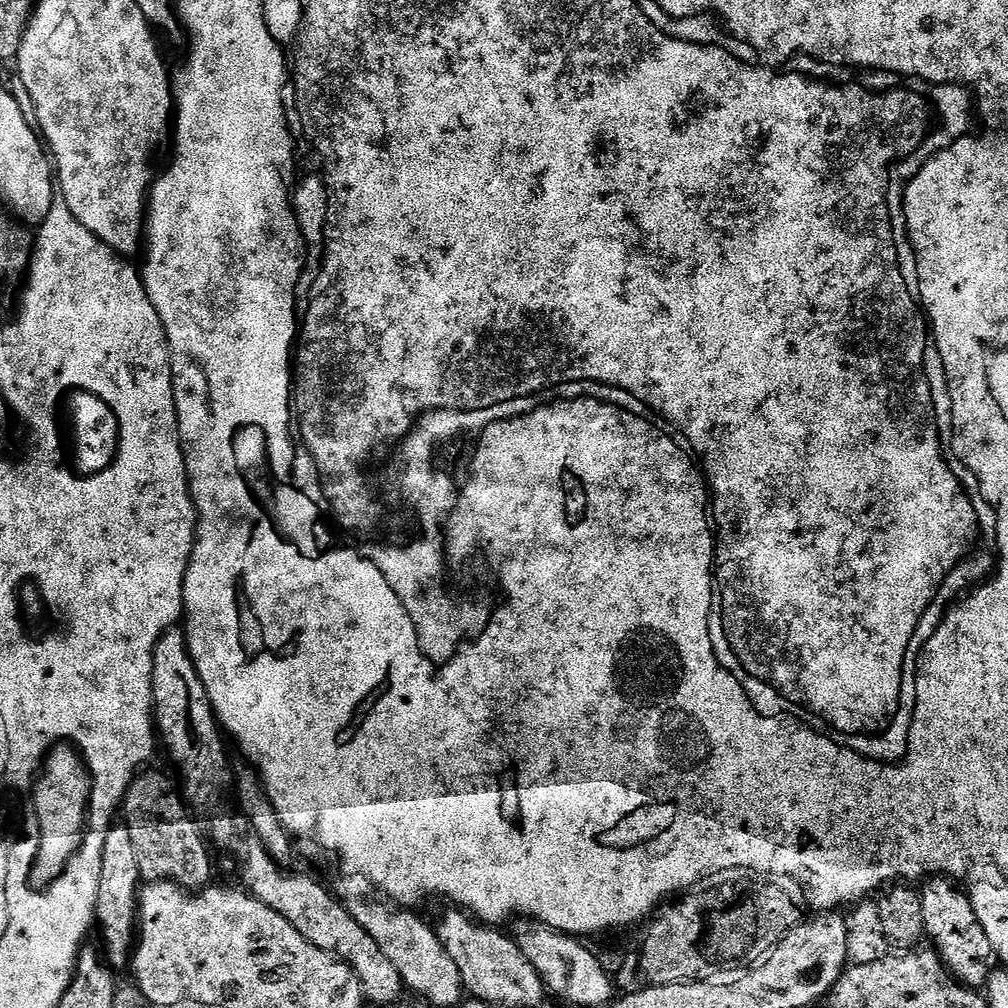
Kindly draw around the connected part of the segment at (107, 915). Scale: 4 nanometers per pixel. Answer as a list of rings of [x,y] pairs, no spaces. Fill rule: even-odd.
[[[123,822],[113,824],[106,834],[106,850],[102,850],[102,882],[98,882],[96,919],[100,940],[104,943],[103,955],[113,969],[127,969],[134,951],[134,937],[138,932],[138,893],[142,887],[130,830]]]

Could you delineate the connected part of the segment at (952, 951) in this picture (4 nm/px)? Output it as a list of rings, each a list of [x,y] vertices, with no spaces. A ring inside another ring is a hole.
[[[932,878],[923,885],[925,888],[919,889],[924,934],[953,978],[961,980],[969,988],[980,990],[987,985],[988,975],[994,971],[994,957],[990,941],[982,931],[982,922],[978,922],[974,906],[970,906],[967,891],[956,884],[959,883],[952,878]]]

